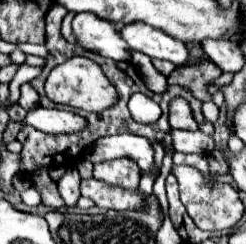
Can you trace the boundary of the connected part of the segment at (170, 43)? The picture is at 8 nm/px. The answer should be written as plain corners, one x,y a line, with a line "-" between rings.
133,23
133,25
117,25
121,39
133,49
141,51
155,59
167,59
175,65
185,65
189,59
187,47
169,37
167,33
161,33
161,29
153,29
145,23

